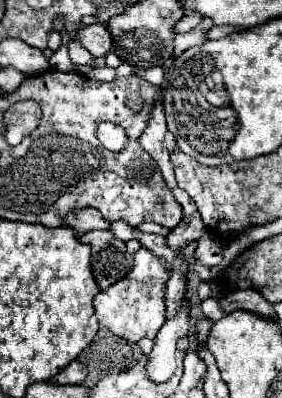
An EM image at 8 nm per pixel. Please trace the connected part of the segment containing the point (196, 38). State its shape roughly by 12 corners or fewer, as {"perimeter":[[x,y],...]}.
{"perimeter":[[200,21],[188,33],[176,35],[174,55],[184,53],[190,47],[204,45],[212,21]]}

